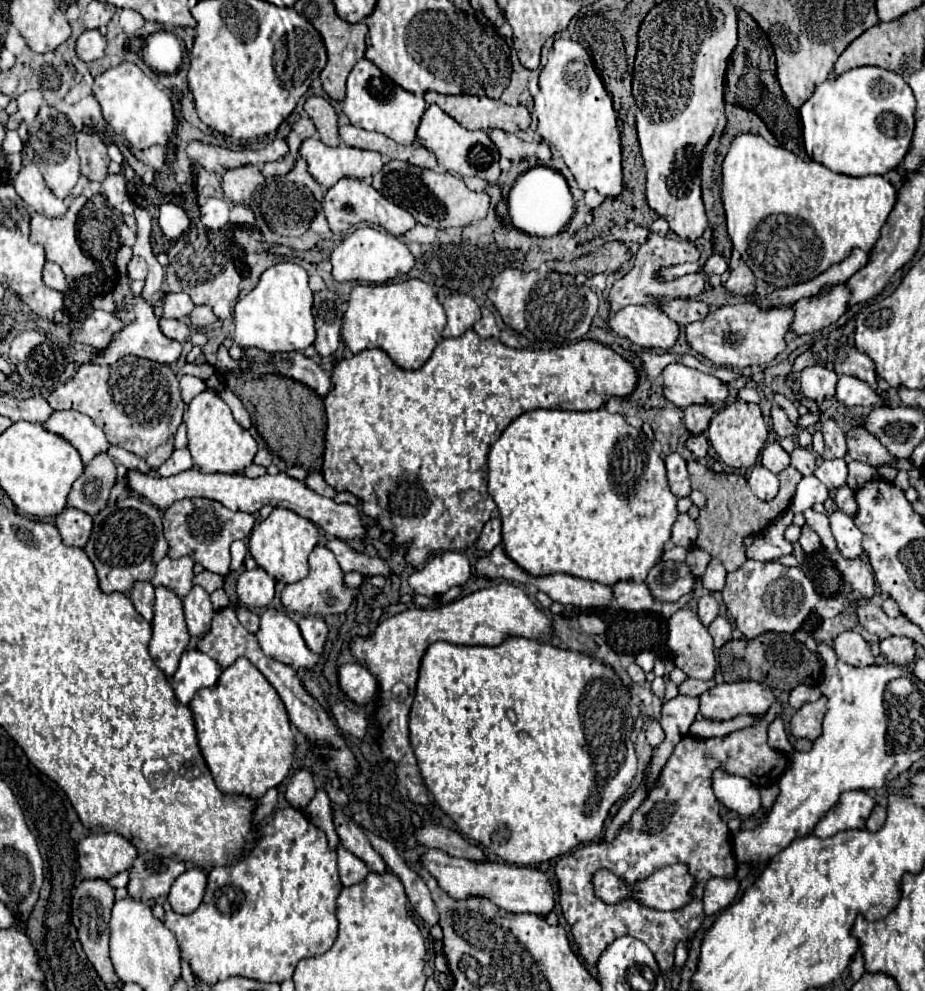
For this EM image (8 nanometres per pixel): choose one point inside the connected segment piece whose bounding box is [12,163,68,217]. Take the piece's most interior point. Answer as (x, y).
(28, 182)

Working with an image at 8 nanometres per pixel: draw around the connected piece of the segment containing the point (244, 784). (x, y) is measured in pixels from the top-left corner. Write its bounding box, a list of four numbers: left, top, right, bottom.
[190,657,294,799]

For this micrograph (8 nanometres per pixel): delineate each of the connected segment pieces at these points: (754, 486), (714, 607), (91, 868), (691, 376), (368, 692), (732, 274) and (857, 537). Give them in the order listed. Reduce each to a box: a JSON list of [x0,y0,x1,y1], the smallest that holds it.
[[748,465,778,501],[698,593,718,627],[78,833,136,879],[662,363,730,409],[338,663,378,707],[724,251,756,297],[830,511,862,559]]

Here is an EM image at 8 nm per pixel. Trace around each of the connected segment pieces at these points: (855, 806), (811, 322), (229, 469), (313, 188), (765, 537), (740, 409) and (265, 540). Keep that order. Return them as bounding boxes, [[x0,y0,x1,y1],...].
[[814,791,876,837],[792,283,852,335],[184,389,258,473],[222,157,324,237],[742,509,794,561],[708,401,766,469],[248,507,320,583]]

